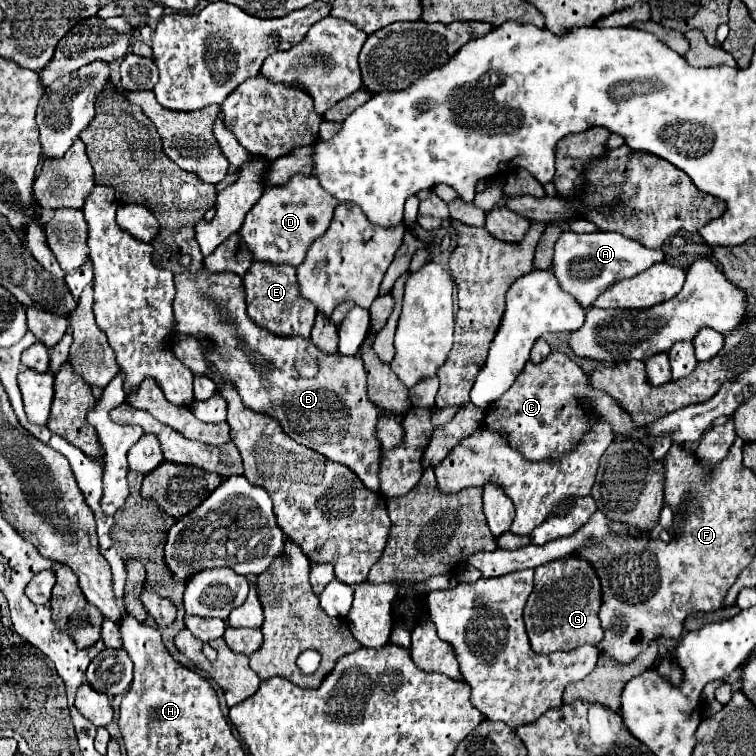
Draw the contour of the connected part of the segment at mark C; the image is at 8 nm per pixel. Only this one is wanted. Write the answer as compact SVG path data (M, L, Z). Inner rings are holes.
M552 352L540 364L528 362L512 388L490 404L482 426L502 430L510 446L520 450L528 460L560 458L562 454L576 448L578 440L584 432L588 432L588 426L592 424L592 420L588 420L590 416L584 416L584 410L578 406L580 398L592 400L594 408L612 424L618 438L626 430L638 430L638 426L632 424L630 416L616 404L616 400L608 398L608 394L604 396L600 390L590 388L588 376L582 372L582 368L562 352Z

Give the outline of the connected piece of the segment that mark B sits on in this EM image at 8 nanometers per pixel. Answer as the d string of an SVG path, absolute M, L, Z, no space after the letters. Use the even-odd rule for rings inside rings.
M204 266L194 274L174 274L176 284L176 298L174 298L174 320L176 320L176 334L180 336L196 336L202 342L210 342L206 350L206 362L210 364L210 370L206 376L214 380L218 392L222 386L232 384L238 390L238 396L242 402L254 410L268 416L274 416L292 440L298 444L312 448L326 456L328 460L340 462L348 466L364 484L368 490L380 494L380 480L378 480L378 468L380 468L380 446L376 444L376 418L380 414L380 408L370 402L366 394L366 372L360 356L340 356L340 354L324 354L320 352L312 340L304 340L300 336L276 336L268 330L256 326L250 316L246 314L246 294L244 294L244 282L238 274L232 272L208 272ZM300 352L308 352L320 362L320 372L316 378L302 378L294 370L294 360Z

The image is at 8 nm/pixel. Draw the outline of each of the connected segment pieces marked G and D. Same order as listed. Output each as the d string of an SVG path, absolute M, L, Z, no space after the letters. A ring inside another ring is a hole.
M552 560L534 570L534 590L524 608L526 634L536 654L570 652L582 644L598 644L604 636L598 620L600 582L584 560Z
M296 174L288 184L264 190L260 200L246 214L240 236L252 250L254 262L298 266L304 260L310 244L328 230L336 206L338 200L324 192L314 176L306 178Z

